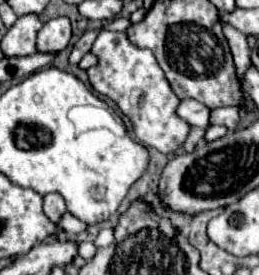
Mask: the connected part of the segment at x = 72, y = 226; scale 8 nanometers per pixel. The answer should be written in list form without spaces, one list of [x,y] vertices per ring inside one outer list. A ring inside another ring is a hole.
[[[66,213],[64,217],[62,217],[62,221],[60,221],[60,225],[58,225],[62,231],[66,231],[70,237],[72,235],[78,235],[78,233],[82,233],[88,225],[86,223],[82,223],[80,219],[76,219],[76,217],[72,217],[70,213]]]

